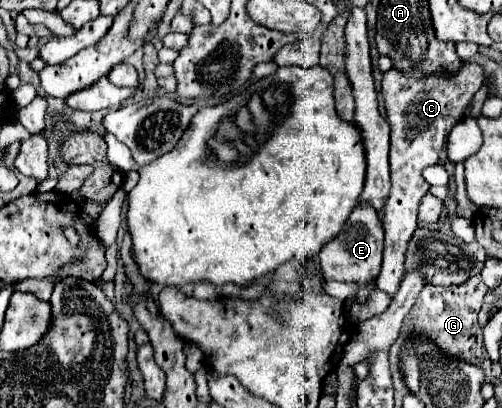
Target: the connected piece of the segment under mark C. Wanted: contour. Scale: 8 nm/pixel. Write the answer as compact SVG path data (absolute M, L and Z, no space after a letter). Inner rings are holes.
M464 62L462 68L446 76L426 76L408 78L400 70L390 68L383 74L381 93L386 104L386 119L390 124L390 178L392 188L382 208L382 222L386 230L384 242L384 264L378 274L376 286L394 296L402 282L402 260L406 254L406 244L418 226L418 206L422 196L428 192L428 182L422 170L440 162L440 154L446 148L448 134L466 114L468 104L484 82L484 68L476 62Z

